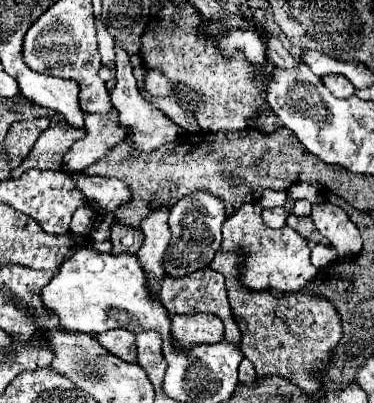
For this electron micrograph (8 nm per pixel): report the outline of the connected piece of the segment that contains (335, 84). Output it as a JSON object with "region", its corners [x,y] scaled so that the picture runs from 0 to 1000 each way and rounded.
{"region":[[[872,186],[861,196],[861,206],[898,241],[936,241],[936,236],[947,236],[947,216],[941,216],[941,206],[920,186]]]}

